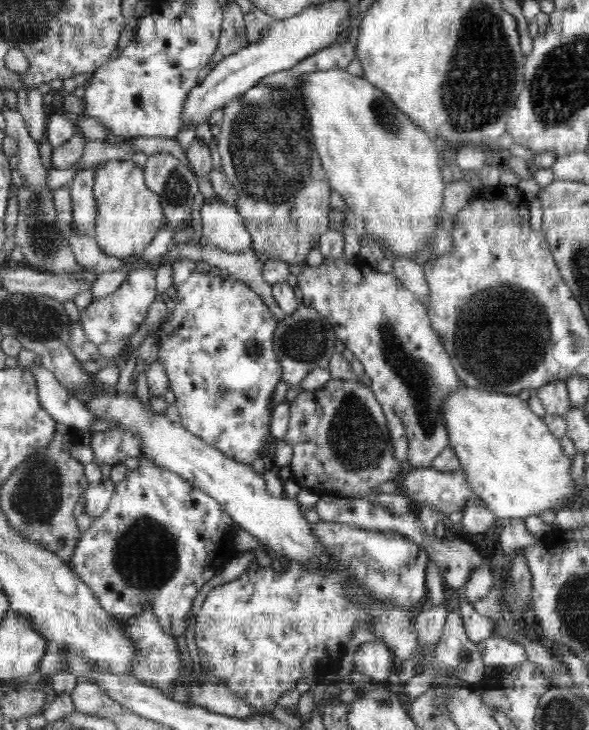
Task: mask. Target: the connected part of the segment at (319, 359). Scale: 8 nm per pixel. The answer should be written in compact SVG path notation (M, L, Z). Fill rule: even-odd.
M301 303L296 312L286 313L284 320L278 322L274 334L274 349L280 359L282 380L290 387L300 386L300 382L316 368L329 368L329 360L336 352L337 337L333 326L313 308Z

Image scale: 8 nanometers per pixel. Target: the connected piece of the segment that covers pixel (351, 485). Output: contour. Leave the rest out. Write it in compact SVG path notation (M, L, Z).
M331 378L320 390L300 390L300 394L289 405L289 426L284 439L292 445L291 474L301 489L320 496L335 494L338 498L343 496L365 500L366 496L381 494L378 491L380 484L397 482L398 476L407 468L405 462L394 457L383 406L370 387L355 380Z

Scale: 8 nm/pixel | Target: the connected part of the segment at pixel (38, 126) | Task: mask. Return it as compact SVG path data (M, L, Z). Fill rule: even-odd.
M26 87L16 91L17 110L24 117L30 137L40 143L46 132L46 118L42 111L42 93L37 87Z

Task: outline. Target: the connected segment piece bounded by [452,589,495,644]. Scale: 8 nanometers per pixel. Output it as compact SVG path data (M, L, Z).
M457 589L452 591L452 598L454 599L457 611L460 612L462 617L464 632L470 641L479 644L495 634L494 622L490 618L486 618L486 616L480 616L474 610L473 602L460 598Z

